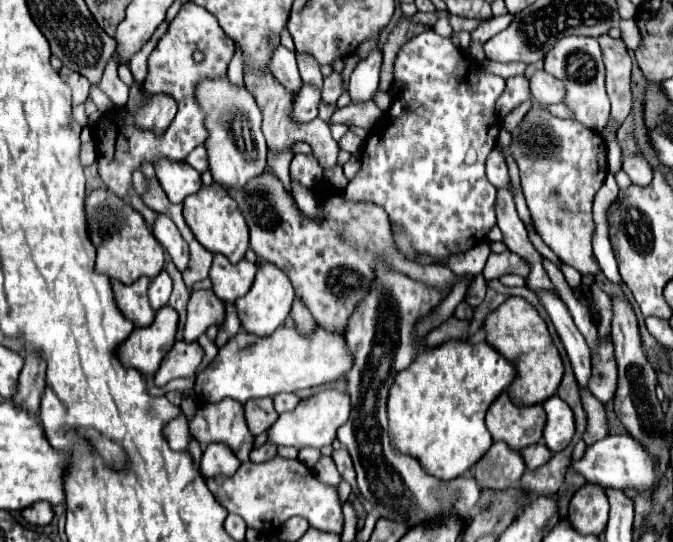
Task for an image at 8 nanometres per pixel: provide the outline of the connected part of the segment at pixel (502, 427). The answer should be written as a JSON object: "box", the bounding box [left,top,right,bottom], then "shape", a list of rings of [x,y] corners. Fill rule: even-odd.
{"box":[485,392,547,450],"shape":[[[507,392],[499,394],[485,416],[485,424],[493,440],[503,440],[515,450],[541,442],[545,422],[547,418],[541,404],[519,408],[509,400]]]}

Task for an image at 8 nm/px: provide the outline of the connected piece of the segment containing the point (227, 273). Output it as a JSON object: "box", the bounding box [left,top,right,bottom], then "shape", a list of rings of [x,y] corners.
{"box":[209,254,257,304],"shape":[[[221,254],[213,256],[209,278],[213,282],[213,292],[227,304],[233,304],[237,298],[245,296],[257,274],[257,264],[241,260],[231,264]]]}

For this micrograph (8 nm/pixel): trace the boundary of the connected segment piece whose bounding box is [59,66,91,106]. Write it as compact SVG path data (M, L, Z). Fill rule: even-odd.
M61 68L61 72L59 72L59 76L65 80L65 84L71 88L71 92L73 92L73 106L79 106L79 104L83 104L85 100L87 100L87 96L89 96L89 80L87 78L83 78L83 76L79 76L77 72L71 72L69 68Z

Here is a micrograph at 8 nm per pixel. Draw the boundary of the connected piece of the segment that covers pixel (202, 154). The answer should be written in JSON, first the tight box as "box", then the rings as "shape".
{"box":[187,146,209,172],"shape":[[[199,146],[191,152],[191,156],[187,156],[187,164],[191,164],[195,170],[205,172],[209,168],[209,160],[207,160],[207,150],[205,146]]]}

